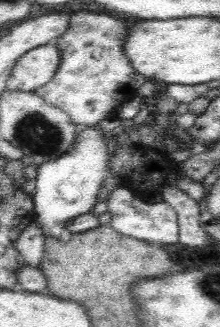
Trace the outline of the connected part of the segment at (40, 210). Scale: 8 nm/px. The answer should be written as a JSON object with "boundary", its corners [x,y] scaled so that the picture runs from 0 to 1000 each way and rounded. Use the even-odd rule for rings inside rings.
{"boundary":[[[350,385],[327,450],[255,486],[205,492],[164,511],[159,590],[145,599],[159,673],[209,722],[295,728],[318,719],[286,697],[300,676],[400,651],[436,624],[436,596],[464,554],[495,529],[495,456],[482,410],[441,385]]]}

